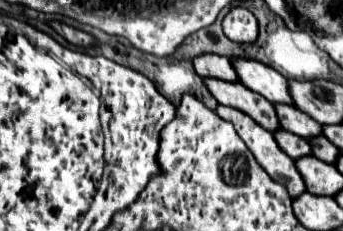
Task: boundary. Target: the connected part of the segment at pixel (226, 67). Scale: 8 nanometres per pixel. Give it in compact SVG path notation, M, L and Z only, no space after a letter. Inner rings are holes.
M203 54L193 60L195 72L201 78L217 78L223 82L239 82L239 76L235 74L235 68L231 66L231 60L217 54Z

